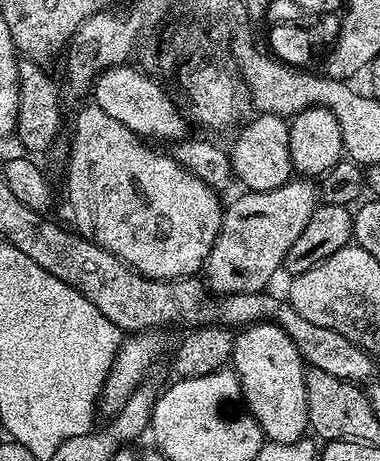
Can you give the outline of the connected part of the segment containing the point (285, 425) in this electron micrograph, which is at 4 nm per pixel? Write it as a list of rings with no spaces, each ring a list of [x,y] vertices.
[[[266,321],[238,330],[233,340],[231,367],[241,382],[241,399],[249,406],[248,414],[261,427],[266,440],[287,443],[306,438],[310,430],[305,388],[307,364],[284,329]]]

